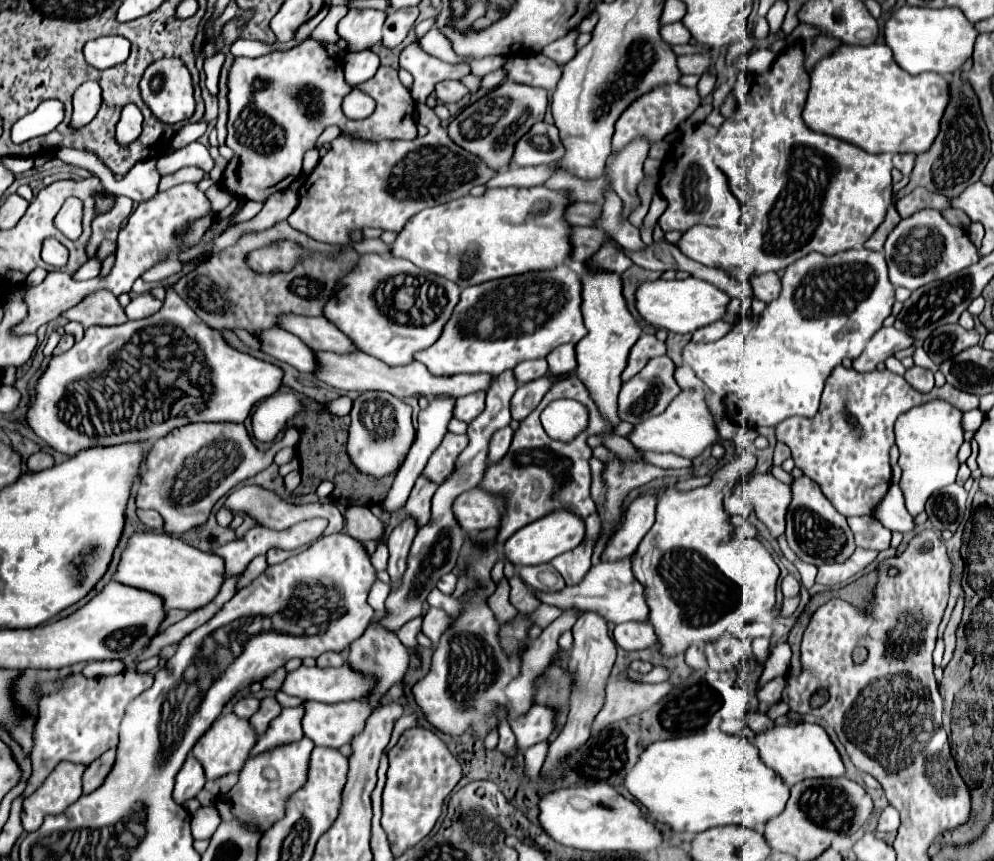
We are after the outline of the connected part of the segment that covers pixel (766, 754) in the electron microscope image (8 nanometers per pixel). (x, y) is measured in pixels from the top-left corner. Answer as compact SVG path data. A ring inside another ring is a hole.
M801 722L801 724L787 724L787 726L775 726L767 732L761 732L755 736L755 746L759 748L759 756L767 766L773 766L773 770L785 778L789 786L795 786L801 780L807 778L835 778L845 776L843 760L835 748L835 744L829 740L827 732L819 724Z

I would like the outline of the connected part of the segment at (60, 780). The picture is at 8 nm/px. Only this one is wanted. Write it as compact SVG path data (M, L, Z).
M61 762L51 776L23 802L21 822L25 832L39 830L47 814L63 814L73 802L83 796L85 764Z

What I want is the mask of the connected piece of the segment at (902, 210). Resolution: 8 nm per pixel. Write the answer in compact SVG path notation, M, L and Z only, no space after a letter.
M913 190L905 198L901 198L895 204L895 208L897 208L901 218L909 218L911 214L915 214L923 208L935 208L935 210L943 212L943 210L951 208L951 202L949 202L949 198L939 196L939 194L931 194L929 190Z

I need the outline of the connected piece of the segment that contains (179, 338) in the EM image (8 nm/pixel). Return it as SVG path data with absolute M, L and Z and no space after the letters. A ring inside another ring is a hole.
M167 284L165 286L165 292L167 292L167 296L165 296L165 302L163 302L163 306L161 306L161 310L157 312L157 314L153 314L153 316L149 316L149 318L145 318L145 320L137 320L137 322L125 322L125 324L121 324L121 326L91 326L91 328L87 328L87 332L85 332L85 336L83 336L83 340L79 340L71 350L67 350L65 354L61 354L61 356L53 356L51 358L51 362L49 362L49 366L47 366L47 370L43 372L43 376L39 378L39 382L37 382L37 398L35 398L35 402L31 402L31 408L29 408L29 414L27 414L27 420L29 420L29 426L33 428L33 432L39 436L39 438L43 438L53 450L57 450L57 452L61 452L61 454L67 454L67 456L75 456L79 450L85 450L85 448L91 448L91 446L113 446L113 444L123 444L123 442L139 442L139 440L147 440L147 442L155 442L155 440L159 440L159 438L163 438L163 436L167 436L171 430L175 430L175 428L181 428L181 426L185 426L185 424L193 424L193 422L233 422L233 424L243 424L245 422L245 418L251 414L251 410L253 410L253 406L257 404L257 402L261 402L261 400L265 400L265 398L269 398L271 394L275 394L279 388L281 388L281 382L283 382L283 370L279 368L279 366L275 366L275 364L269 364L269 362L263 362L263 360L259 360L259 358L253 358L253 356L249 356L249 354L243 354L243 352L237 352L235 348L231 348L223 338L221 338L221 332L219 330L211 330L209 326L203 326L203 322L199 322L199 318L197 318L197 314L193 314L191 312L191 308L183 302L183 298L175 292L175 288L173 288L173 284ZM117 352L119 352L119 366L115 366L115 370L111 370L111 364L115 362L115 356L117 356Z

